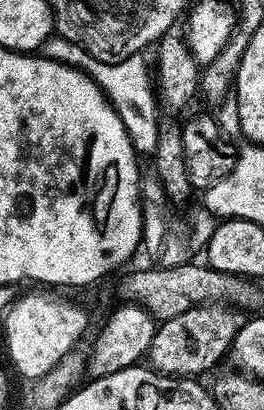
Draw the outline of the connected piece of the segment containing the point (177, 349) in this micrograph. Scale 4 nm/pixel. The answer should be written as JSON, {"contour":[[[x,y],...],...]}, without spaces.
{"contour":[[[202,304],[200,308],[185,310],[185,314],[162,321],[156,327],[146,359],[150,367],[165,376],[202,377],[202,372],[209,371],[222,356],[228,355],[244,319],[244,313],[239,308],[225,304]]]}

